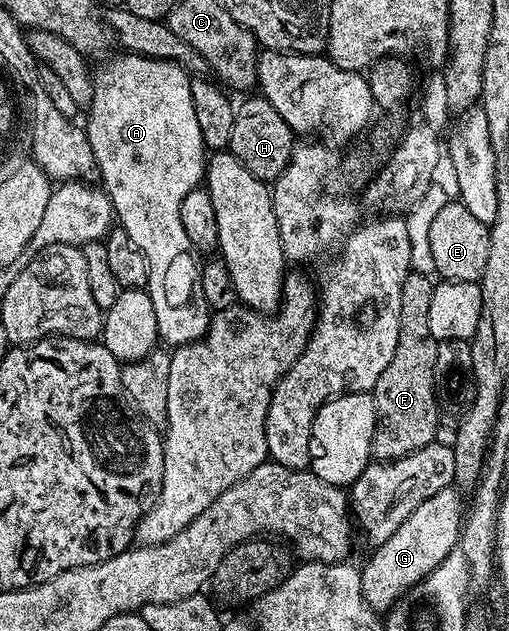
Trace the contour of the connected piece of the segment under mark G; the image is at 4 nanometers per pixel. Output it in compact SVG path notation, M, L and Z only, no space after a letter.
M450 486L439 490L439 494L431 494L423 506L416 508L405 519L403 526L387 538L387 542L376 545L372 549L366 564L360 565L363 598L373 607L374 612L385 614L393 605L421 581L428 572L435 570L461 537L463 523L462 493L456 487Z

